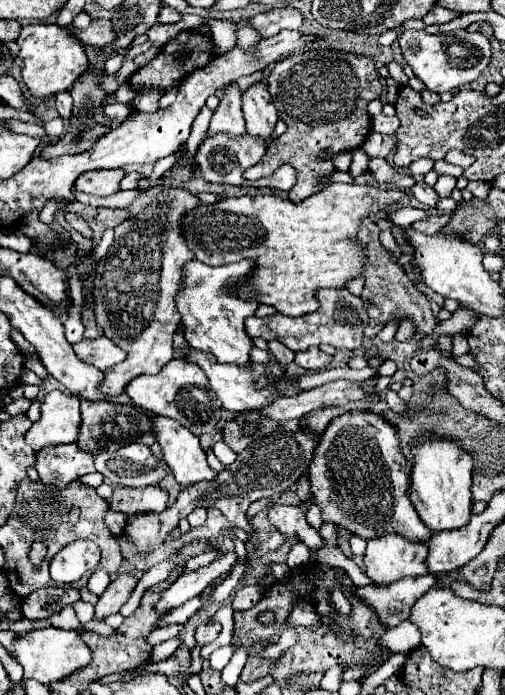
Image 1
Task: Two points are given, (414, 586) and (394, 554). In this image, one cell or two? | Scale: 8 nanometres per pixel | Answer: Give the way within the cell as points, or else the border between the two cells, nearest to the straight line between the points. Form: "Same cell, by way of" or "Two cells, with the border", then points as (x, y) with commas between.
Two cells, with the border (371, 584), (377, 586), (388, 586), (394, 584), (396, 581), (399, 581), (400, 579), (403, 579), (404, 577), (421, 577), (429, 574)

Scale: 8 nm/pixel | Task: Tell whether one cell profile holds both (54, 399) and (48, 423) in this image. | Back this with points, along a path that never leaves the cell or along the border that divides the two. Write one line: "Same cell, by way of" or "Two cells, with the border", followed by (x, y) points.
Same cell, by way of (48, 411)

